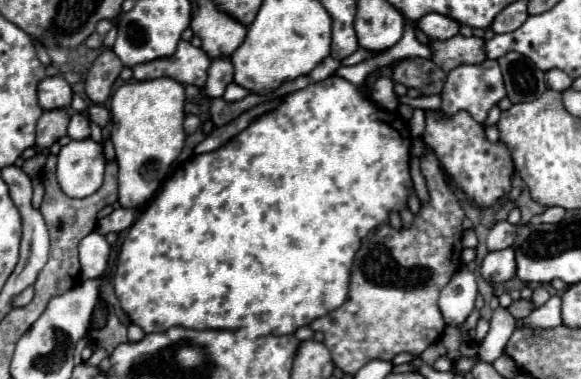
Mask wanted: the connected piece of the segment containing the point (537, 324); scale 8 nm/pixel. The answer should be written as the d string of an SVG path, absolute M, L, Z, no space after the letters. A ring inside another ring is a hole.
M552 296L546 304L542 304L540 308L536 308L528 318L518 320L518 326L532 326L532 328L556 328L562 324L562 316L560 316L560 306L562 300L560 296Z

